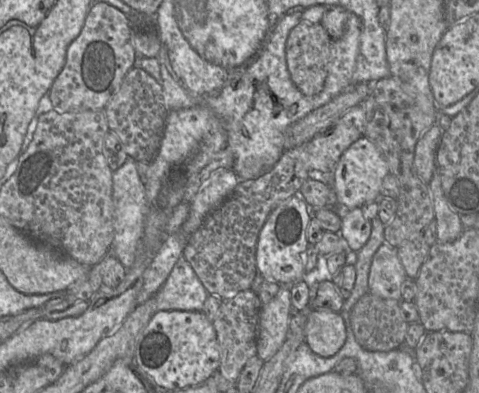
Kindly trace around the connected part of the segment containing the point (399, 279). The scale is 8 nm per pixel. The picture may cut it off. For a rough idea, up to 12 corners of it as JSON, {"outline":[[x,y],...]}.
{"outline":[[383,243],[373,256],[373,295],[402,300],[407,280],[397,248]]}

